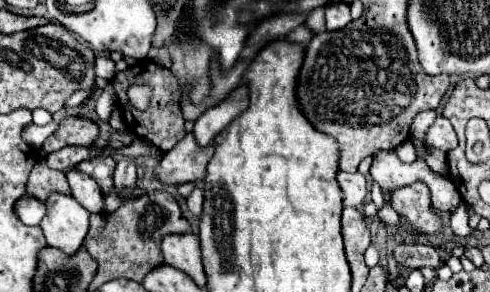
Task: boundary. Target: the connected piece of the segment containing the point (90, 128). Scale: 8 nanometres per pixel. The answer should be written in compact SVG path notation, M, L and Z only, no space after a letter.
M65 117L57 131L43 143L43 153L49 155L53 151L59 151L67 145L77 145L77 147L87 147L91 141L95 141L99 135L99 127L85 117Z

